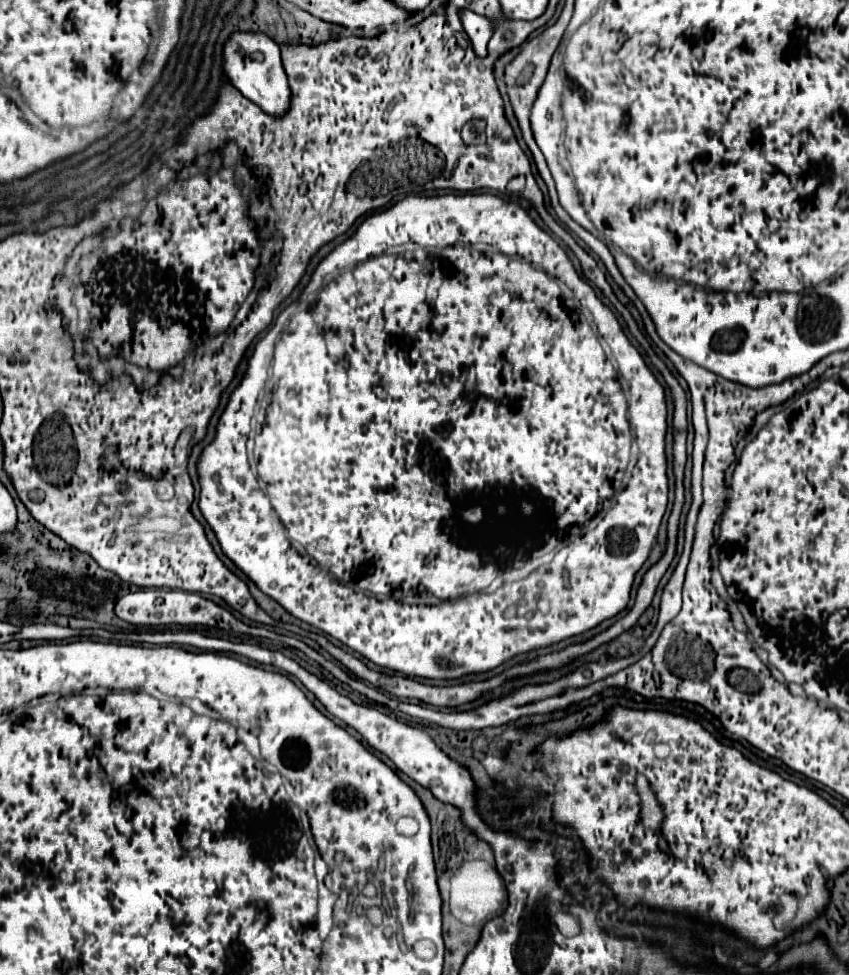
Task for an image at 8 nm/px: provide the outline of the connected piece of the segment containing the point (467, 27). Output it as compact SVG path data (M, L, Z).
M459 10L459 18L463 22L463 30L469 34L471 44L477 56L487 56L487 42L491 40L491 32L495 30L495 20L487 20L487 16L479 16L475 12Z

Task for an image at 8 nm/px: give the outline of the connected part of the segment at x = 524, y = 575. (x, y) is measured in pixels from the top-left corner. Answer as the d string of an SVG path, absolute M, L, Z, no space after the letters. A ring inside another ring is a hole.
M447 194L447 196L435 196L435 198L423 198L423 196L407 196L405 200L401 200L399 204L395 204L393 208L385 210L385 212L377 212L373 216L369 216L357 230L357 234L339 244L313 272L311 276L311 282L309 282L309 288L301 294L301 298L288 306L278 316L277 324L257 342L255 346L255 352L253 356L249 358L249 368L243 376L243 382L235 388L235 392L231 394L231 400L227 404L227 408L223 410L221 418L219 418L219 424L217 424L217 436L215 440L203 450L203 456L199 460L199 480L201 480L201 496L199 496L199 508L205 516L205 520L211 524L211 528L215 530L217 534L217 540L223 548L223 552L237 564L237 568L241 568L259 588L261 592L265 592L267 596L271 596L273 600L277 600L287 612L291 612L295 618L323 630L325 634L333 636L335 640L343 642L345 646L349 646L351 650L363 654L365 658L369 658L373 664L381 666L381 668L389 668L393 672L401 672L405 676L415 676L415 678L441 678L441 680L447 680L447 678L459 678L463 674L471 674L471 672L487 672L487 670L493 670L497 668L501 662L505 662L507 658L515 656L515 654L525 654L529 650L535 650L535 648L543 648L543 646L549 646L553 642L559 642L567 636L575 636L575 634L581 634L589 628L595 628L599 622L615 616L619 610L623 610L629 602L629 590L631 590L631 584L633 584L633 578L637 574L637 570L643 566L643 562L647 560L649 552L651 552L651 546L655 542L655 536L657 536L657 530L659 530L659 524L661 524L661 518L665 514L665 508L667 508L667 466L665 466L665 430L667 430L667 408L665 408L665 390L663 386L655 380L653 372L645 366L641 354L629 344L629 340L625 338L617 318L613 316L613 312L601 304L601 300L595 296L595 290L575 272L571 260L567 258L565 250L547 234L543 232L531 218L529 214L515 202L503 202L501 198L493 196L493 194L463 194L463 196L455 196L455 194ZM287 310L295 312L291 316L291 320L287 317ZM285 320L289 320L287 328L281 332ZM266 384L273 384L271 390L271 396L269 396L269 406L265 410L265 420L263 420L263 426L259 430L259 434L255 436L255 458L257 458L257 472L255 474L249 466L249 460L247 460L247 450L245 450L245 444L249 438L251 432L252 418L260 411L263 400L258 398L267 398L266 395L261 395L259 392L265 390ZM639 420L643 420L643 440L639 440ZM636 441L638 448L643 448L643 460L637 460L635 468L633 468L633 474L627 482L627 486L617 494L615 498L615 492L622 488L625 482L626 468L630 460L631 443ZM549 540L567 540L567 546L563 546L557 556L553 558L553 562L549 566L543 566L543 544L547 544ZM529 544L535 544L534 551L529 550ZM407 596L435 596L439 598L435 604L409 604L405 602L403 598Z

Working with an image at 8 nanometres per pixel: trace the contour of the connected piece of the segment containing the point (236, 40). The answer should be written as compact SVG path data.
M233 32L223 44L223 70L239 92L261 106L267 114L281 116L289 108L289 86L279 56L279 44L267 34Z

